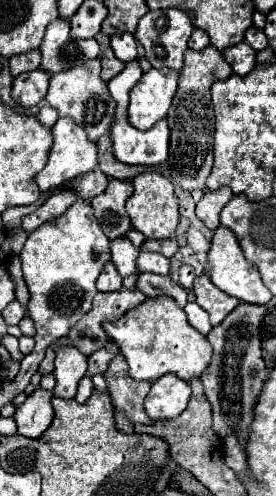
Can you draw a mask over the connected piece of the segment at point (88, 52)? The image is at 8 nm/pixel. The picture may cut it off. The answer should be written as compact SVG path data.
M57 18L47 26L45 38L41 42L43 70L57 74L75 64L83 64L83 62L99 56L97 40L93 40L93 38L75 40L75 38L71 38L69 30L71 30L71 26L69 26L67 18Z

